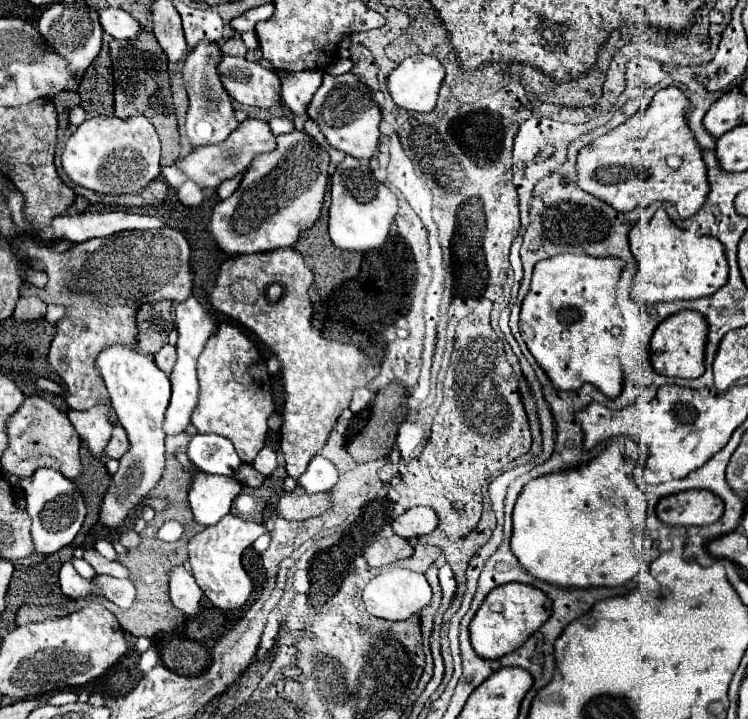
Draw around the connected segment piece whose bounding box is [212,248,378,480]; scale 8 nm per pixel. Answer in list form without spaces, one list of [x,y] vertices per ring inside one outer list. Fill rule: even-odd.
[[[282,248],[270,254],[226,260],[220,266],[212,296],[214,310],[252,330],[280,362],[280,374],[286,392],[280,446],[286,456],[286,472],[294,480],[322,450],[334,422],[342,410],[348,408],[352,390],[356,386],[366,386],[374,376],[378,376],[378,366],[362,350],[336,340],[326,340],[312,330],[312,302],[308,298],[312,280],[312,270],[306,266],[304,258],[292,248]],[[270,284],[280,284],[284,288],[284,294],[278,302],[270,302],[266,298]]]

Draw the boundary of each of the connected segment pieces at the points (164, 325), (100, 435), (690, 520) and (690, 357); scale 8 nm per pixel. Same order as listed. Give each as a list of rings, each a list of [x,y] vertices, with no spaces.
[[[170,300],[140,306],[136,314],[136,326],[138,326],[136,348],[140,352],[156,354],[168,342],[168,334],[174,328],[170,310],[172,310]]]
[[[96,404],[90,410],[68,414],[68,418],[74,424],[74,428],[78,430],[80,438],[88,444],[90,452],[96,458],[102,456],[102,452],[106,448],[106,440],[110,440],[112,422],[108,418],[108,412],[110,412],[108,404]]]
[[[686,490],[662,498],[656,516],[668,526],[708,526],[720,520],[724,504],[708,490]]]
[[[678,312],[658,324],[652,334],[650,344],[650,360],[654,372],[672,378],[698,378],[704,374],[704,344],[706,344],[706,320],[696,312]]]

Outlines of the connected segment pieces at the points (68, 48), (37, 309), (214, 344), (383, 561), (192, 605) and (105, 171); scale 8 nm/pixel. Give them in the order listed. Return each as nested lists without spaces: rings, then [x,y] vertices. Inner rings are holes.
[[[64,2],[52,4],[40,16],[40,20],[38,20],[38,32],[48,42],[48,46],[68,62],[68,70],[70,70],[70,74],[76,80],[80,80],[86,74],[88,66],[100,54],[102,26],[98,22],[96,10],[90,8],[90,6],[86,6],[86,4],[64,4]]]
[[[20,296],[14,318],[16,320],[38,320],[46,314],[46,304],[38,296]]]
[[[222,324],[220,330],[206,342],[202,354],[198,356],[198,380],[200,380],[200,400],[192,414],[192,424],[200,434],[220,434],[228,438],[242,462],[252,464],[256,454],[266,444],[268,434],[268,416],[274,412],[274,400],[270,384],[271,376],[266,370],[266,364],[254,344],[244,336],[244,332],[232,324]]]
[[[394,534],[390,538],[378,538],[370,542],[364,548],[364,558],[370,566],[388,566],[396,560],[412,556],[412,552],[414,548],[408,544],[408,540]]]
[[[172,566],[168,584],[170,584],[170,600],[176,608],[180,608],[186,616],[194,616],[200,612],[202,590],[196,584],[194,576],[184,566]]]
[[[98,116],[82,122],[68,138],[62,152],[62,168],[66,176],[98,194],[140,194],[152,180],[160,176],[160,140],[154,126],[144,116],[132,120]]]

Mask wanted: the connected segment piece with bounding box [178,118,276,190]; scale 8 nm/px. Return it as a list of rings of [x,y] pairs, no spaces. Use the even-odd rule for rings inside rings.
[[[246,118],[222,144],[194,150],[184,160],[180,160],[178,166],[190,176],[190,180],[200,184],[204,190],[216,190],[224,180],[234,178],[236,174],[244,172],[250,166],[250,160],[254,156],[258,156],[262,152],[270,152],[274,146],[276,146],[276,138],[270,132],[269,123]]]

